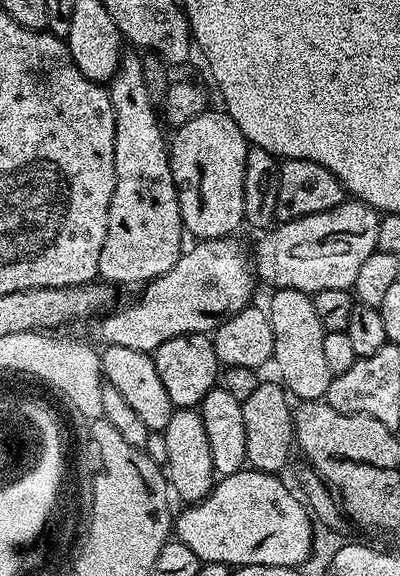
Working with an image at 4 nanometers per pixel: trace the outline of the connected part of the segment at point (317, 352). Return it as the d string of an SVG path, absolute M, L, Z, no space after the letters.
M278 288L271 294L272 301L266 304L266 311L274 330L272 360L280 371L279 379L297 401L323 401L328 395L333 375L330 366L326 366L322 351L325 330L322 322L318 322L311 295L289 288Z

